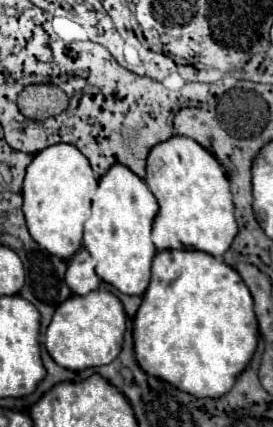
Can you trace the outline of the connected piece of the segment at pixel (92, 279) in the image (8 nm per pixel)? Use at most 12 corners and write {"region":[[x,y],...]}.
{"region":[[84,248],[68,260],[66,282],[84,296],[100,286]]}

